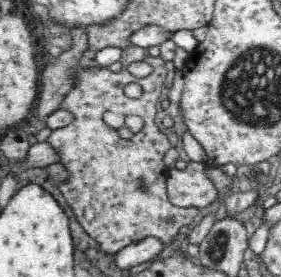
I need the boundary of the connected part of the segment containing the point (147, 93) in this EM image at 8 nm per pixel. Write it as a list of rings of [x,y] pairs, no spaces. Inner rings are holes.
[[[124,47],[121,49],[121,56],[119,58],[120,71],[113,71],[110,66],[94,66],[94,67],[81,67],[75,69],[75,74],[71,79],[71,86],[63,95],[59,110],[68,111],[72,115],[72,121],[61,127],[58,130],[52,130],[52,133],[45,140],[53,147],[57,153],[57,161],[68,171],[68,177],[58,184],[57,187],[66,198],[73,213],[76,215],[79,223],[84,228],[84,231],[98,243],[98,250],[104,255],[113,255],[122,250],[127,245],[137,242],[139,239],[146,237],[154,237],[164,246],[170,246],[174,241],[174,237],[179,233],[181,226],[192,223],[192,219],[196,217],[197,208],[176,208],[173,203],[169,202],[167,196],[167,189],[165,186],[168,170],[162,163],[162,157],[168,149],[170,143],[166,136],[158,130],[154,118],[156,117],[156,105],[162,93],[162,85],[166,79],[165,61],[160,56],[152,56],[144,47]],[[144,60],[152,67],[152,75],[138,79],[127,70],[128,65],[133,61]],[[136,83],[140,86],[140,97],[132,98],[126,95],[124,87]],[[112,104],[120,104],[124,106],[126,116],[136,116],[142,118],[142,129],[137,131],[131,140],[122,140],[116,130],[110,128],[102,120],[104,113],[108,111]],[[143,177],[146,184],[146,191],[138,188],[138,180]],[[168,217],[175,217],[175,224],[170,225],[166,222]]]

